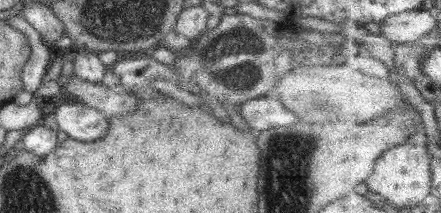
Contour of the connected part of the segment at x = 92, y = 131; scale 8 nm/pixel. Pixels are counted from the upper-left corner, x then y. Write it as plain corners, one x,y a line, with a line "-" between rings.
83,102
63,103
56,108
55,117
62,136
85,143
102,139
110,124
101,110

